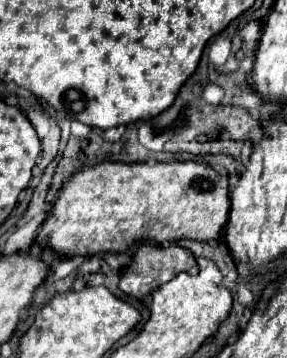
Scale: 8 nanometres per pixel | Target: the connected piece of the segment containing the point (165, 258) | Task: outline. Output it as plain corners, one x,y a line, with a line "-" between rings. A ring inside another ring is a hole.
141,245
129,265
129,269
121,275
119,281
119,289
129,295
135,297
139,301
143,301
147,295
151,295
157,287
161,287
163,283
171,281
175,275
179,273
189,273
189,275
197,275
197,261
191,255
191,251
175,245
175,247
153,247
153,245

